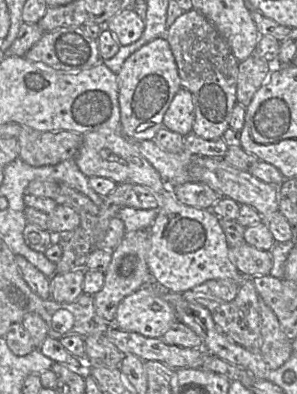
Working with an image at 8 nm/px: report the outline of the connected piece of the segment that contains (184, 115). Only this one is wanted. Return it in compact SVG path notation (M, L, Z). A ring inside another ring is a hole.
M181 88L173 98L163 118L163 127L181 134L192 133L194 122L194 103L192 94Z

